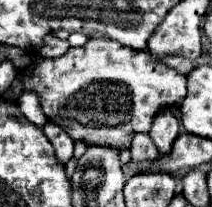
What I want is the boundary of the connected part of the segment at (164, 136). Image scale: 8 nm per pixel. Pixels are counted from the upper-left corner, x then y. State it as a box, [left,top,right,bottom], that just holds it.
[150,109,178,151]

